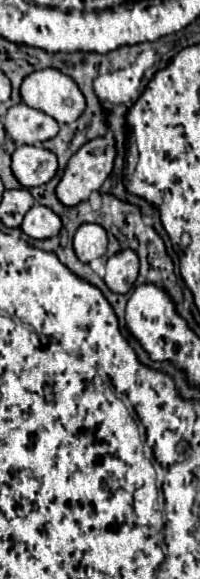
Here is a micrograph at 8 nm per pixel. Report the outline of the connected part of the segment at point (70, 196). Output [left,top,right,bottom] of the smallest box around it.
[55,136,115,206]

